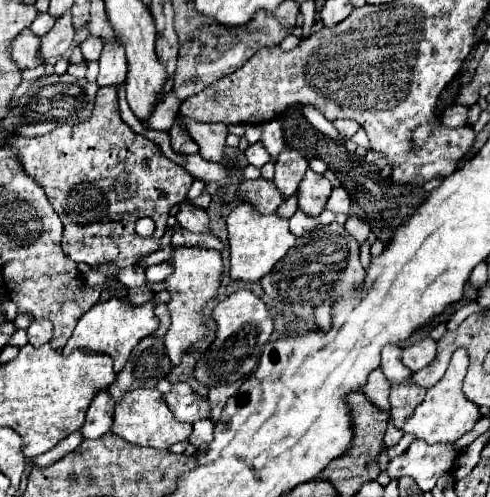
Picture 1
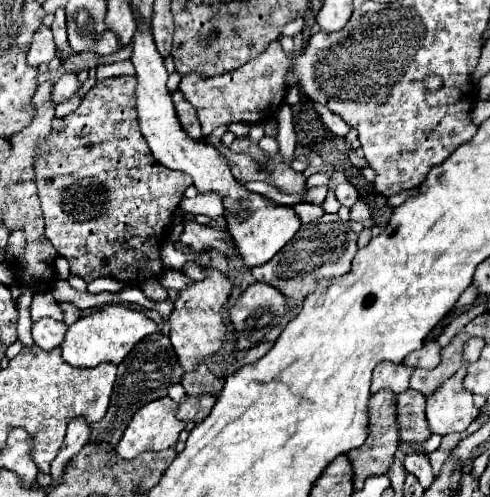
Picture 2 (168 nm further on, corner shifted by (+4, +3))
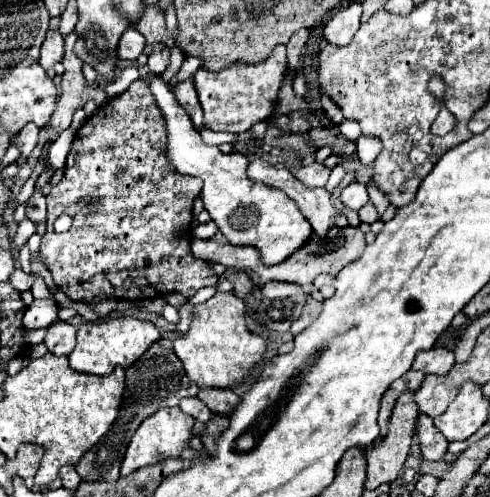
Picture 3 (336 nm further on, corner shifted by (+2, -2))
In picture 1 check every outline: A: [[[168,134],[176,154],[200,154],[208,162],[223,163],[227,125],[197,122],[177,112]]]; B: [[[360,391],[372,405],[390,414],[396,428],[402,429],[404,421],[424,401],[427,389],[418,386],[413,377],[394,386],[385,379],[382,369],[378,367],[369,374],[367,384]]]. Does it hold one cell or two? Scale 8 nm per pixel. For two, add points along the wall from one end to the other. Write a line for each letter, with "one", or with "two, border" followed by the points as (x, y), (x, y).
A: two, border (175, 123), (178, 122), (198, 146), (199, 153)
B: two, border (393, 385), (388, 394), (390, 413)

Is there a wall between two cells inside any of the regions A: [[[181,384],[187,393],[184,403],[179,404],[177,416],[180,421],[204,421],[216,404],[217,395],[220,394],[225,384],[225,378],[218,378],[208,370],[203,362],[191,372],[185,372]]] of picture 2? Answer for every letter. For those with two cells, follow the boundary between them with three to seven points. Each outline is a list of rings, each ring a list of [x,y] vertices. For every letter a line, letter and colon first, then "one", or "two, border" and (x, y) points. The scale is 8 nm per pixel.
A: two, border (187, 396), (204, 393), (211, 393), (216, 396)

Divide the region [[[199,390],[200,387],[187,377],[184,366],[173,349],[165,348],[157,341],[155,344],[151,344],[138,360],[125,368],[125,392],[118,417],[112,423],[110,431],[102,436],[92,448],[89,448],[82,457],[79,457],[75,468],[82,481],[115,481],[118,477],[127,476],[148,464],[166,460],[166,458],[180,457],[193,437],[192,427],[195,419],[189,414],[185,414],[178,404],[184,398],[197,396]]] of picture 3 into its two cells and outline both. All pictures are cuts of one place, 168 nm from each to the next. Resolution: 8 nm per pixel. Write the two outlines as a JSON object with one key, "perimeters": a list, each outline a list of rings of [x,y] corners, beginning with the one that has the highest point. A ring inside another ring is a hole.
{"perimeters":[[[[157,341],[151,344],[138,360],[125,368],[125,392],[118,417],[112,423],[110,431],[79,457],[75,468],[82,481],[117,480],[127,447],[142,421],[162,407],[178,406],[180,400],[197,396],[199,390],[200,387],[187,377],[184,366],[173,349],[165,348]]],[[[179,406],[162,407],[160,410],[154,411],[151,416],[147,416],[140,427],[135,430],[135,434],[127,447],[121,463],[120,477],[127,476],[134,470],[159,460],[180,457],[180,454],[189,446],[188,443],[193,437],[192,427],[194,422],[195,419],[189,414],[185,414]]]]}

